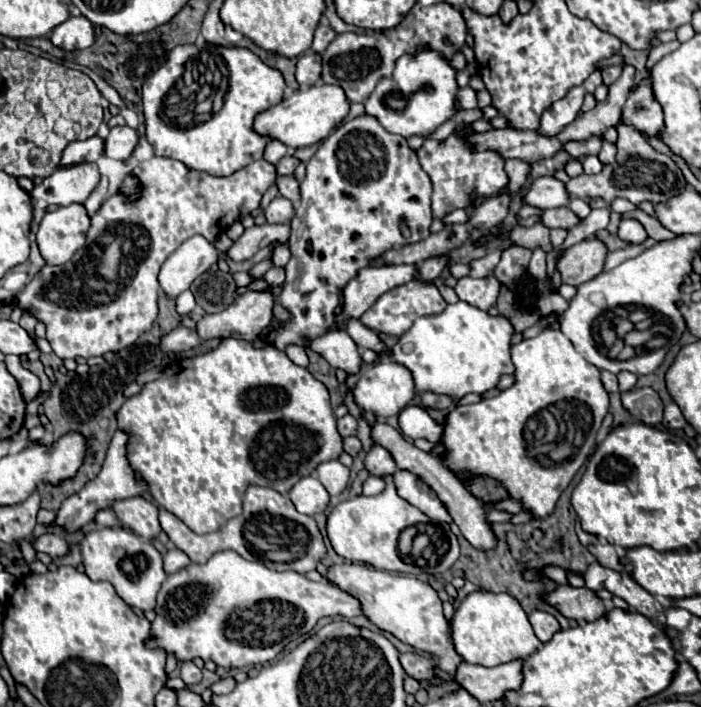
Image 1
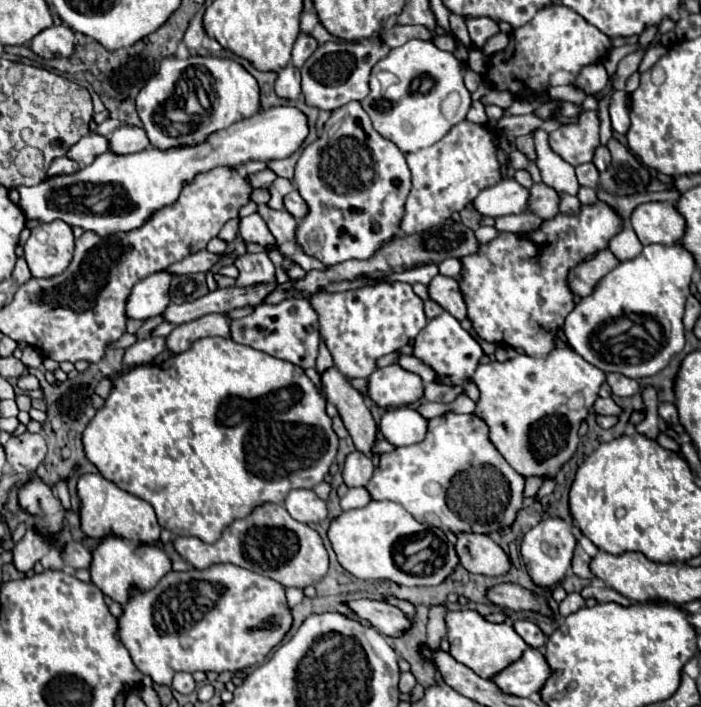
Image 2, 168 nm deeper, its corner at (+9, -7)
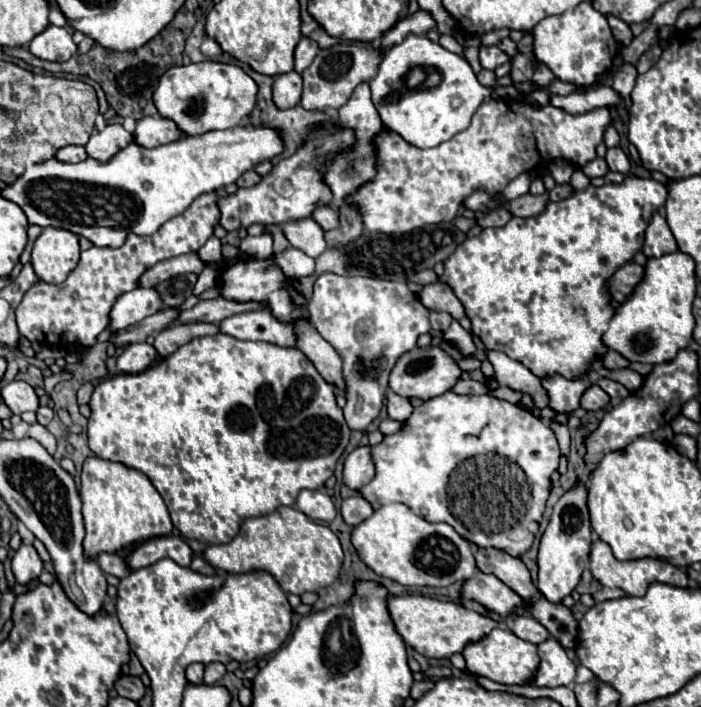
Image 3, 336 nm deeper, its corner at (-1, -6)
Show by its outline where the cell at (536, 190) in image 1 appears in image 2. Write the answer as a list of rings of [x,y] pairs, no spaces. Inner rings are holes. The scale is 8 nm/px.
[[[511,178],[511,180],[501,180],[499,184],[483,190],[473,200],[473,206],[483,216],[499,218],[499,216],[525,212],[527,200],[529,200],[529,190]]]

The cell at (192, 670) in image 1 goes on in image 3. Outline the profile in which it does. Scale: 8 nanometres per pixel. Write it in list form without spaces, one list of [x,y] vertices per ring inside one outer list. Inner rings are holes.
[[[191,663],[187,667],[187,681],[189,683],[201,683],[203,681],[203,669],[205,669],[203,663]]]

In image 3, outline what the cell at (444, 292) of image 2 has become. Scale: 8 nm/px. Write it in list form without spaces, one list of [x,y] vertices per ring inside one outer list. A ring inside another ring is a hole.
[[[445,283],[425,285],[419,293],[419,301],[423,301],[429,311],[447,311],[453,319],[461,319],[465,315],[461,301]]]

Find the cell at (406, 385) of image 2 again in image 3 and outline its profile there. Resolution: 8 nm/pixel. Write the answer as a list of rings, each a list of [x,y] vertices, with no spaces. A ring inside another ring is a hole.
[[[431,345],[431,347],[415,347],[411,351],[407,351],[403,357],[399,357],[395,369],[391,371],[391,379],[389,379],[389,387],[403,397],[415,397],[421,401],[427,401],[431,397],[439,397],[443,393],[447,393],[449,389],[453,389],[453,385],[459,381],[461,377],[461,369],[455,363],[455,359],[445,353],[439,345]]]

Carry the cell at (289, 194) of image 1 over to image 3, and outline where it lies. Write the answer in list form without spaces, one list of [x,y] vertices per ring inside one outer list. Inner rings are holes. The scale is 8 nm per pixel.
[[[319,207],[319,209],[315,209],[313,219],[315,219],[325,231],[331,231],[331,229],[337,229],[337,227],[339,227],[339,215],[337,215],[337,211],[331,209],[331,207]]]

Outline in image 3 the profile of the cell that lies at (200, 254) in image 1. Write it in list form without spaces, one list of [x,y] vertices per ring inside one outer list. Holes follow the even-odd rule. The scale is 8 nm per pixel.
[[[137,287],[131,293],[123,293],[123,297],[119,297],[119,301],[115,301],[115,305],[111,307],[109,331],[119,331],[133,323],[139,323],[141,319],[157,313],[161,305],[163,303],[155,289]]]

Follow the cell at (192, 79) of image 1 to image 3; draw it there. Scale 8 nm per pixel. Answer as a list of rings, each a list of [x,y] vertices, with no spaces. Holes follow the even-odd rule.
[[[201,61],[181,67],[171,67],[153,93],[153,103],[161,117],[173,119],[185,135],[201,135],[213,129],[237,127],[255,107],[257,85],[239,67]]]

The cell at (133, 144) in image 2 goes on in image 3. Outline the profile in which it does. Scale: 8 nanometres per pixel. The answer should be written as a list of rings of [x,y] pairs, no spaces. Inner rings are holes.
[[[143,117],[141,121],[137,121],[137,129],[133,135],[135,135],[135,143],[143,147],[167,145],[183,137],[175,121],[165,119],[165,117]]]

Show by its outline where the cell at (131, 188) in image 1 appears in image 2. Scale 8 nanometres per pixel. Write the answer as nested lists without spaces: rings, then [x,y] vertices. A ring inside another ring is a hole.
[[[277,106],[261,110],[251,118],[235,122],[233,126],[209,136],[205,144],[171,148],[171,150],[141,150],[137,154],[115,156],[105,152],[95,158],[87,168],[81,168],[69,176],[55,176],[37,186],[19,186],[19,206],[27,218],[41,222],[63,220],[69,226],[81,226],[93,230],[99,236],[115,232],[127,232],[143,226],[143,222],[159,208],[173,204],[185,182],[191,182],[195,174],[207,172],[215,166],[237,168],[249,160],[271,162],[277,158],[289,158],[301,148],[309,136],[309,118],[295,106]]]

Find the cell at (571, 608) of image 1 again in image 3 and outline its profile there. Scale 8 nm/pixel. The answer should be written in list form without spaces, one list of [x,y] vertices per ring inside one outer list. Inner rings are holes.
[[[477,573],[475,577],[467,579],[461,587],[461,601],[477,601],[499,617],[511,615],[523,603],[513,589],[491,573]]]

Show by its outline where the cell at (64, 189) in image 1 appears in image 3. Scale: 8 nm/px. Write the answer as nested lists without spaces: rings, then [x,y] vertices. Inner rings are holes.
[[[67,145],[67,147],[61,147],[55,157],[65,163],[79,163],[87,159],[87,153],[85,153],[85,147],[81,145]]]

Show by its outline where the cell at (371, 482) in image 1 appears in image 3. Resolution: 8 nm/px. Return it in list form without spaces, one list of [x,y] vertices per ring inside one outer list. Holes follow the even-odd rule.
[[[355,495],[355,497],[349,497],[343,501],[341,505],[341,515],[343,515],[343,521],[351,527],[359,525],[361,521],[365,521],[369,515],[373,513],[371,505],[361,497],[361,495]]]

